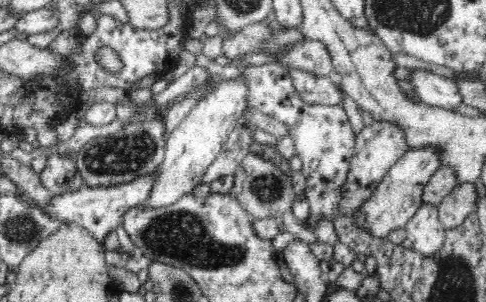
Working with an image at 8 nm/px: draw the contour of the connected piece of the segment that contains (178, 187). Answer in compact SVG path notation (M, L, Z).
M244 75L235 79L221 80L220 86L207 97L194 102L187 116L167 134L165 160L155 177L149 196L142 202L146 208L161 208L177 202L183 194L195 191L202 182L207 168L227 142L229 133L237 126L243 110L248 106L247 83Z

